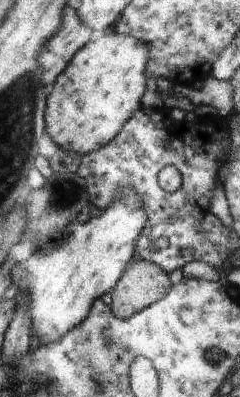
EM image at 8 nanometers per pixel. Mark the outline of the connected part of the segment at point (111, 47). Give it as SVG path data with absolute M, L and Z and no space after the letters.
M115 28L97 35L74 57L74 63L66 69L66 75L58 79L50 97L47 111L48 133L55 143L70 149L69 153L81 155L92 153L113 142L125 129L127 123L143 107L143 98L148 91L150 48L137 37L121 34Z

